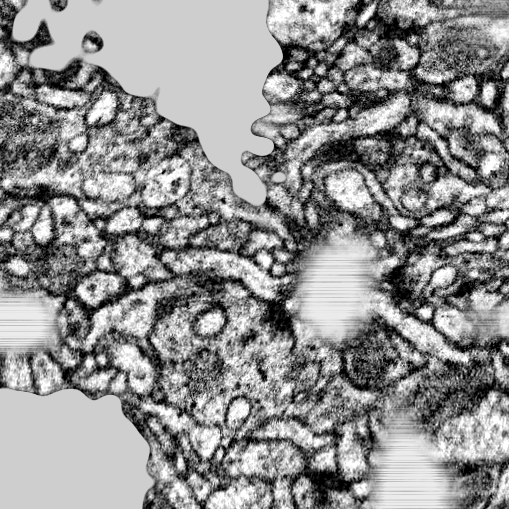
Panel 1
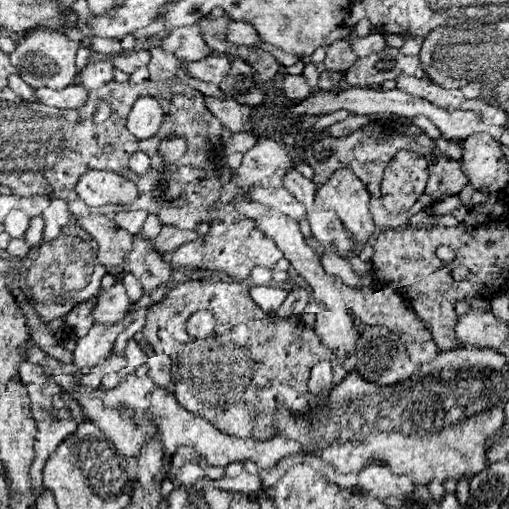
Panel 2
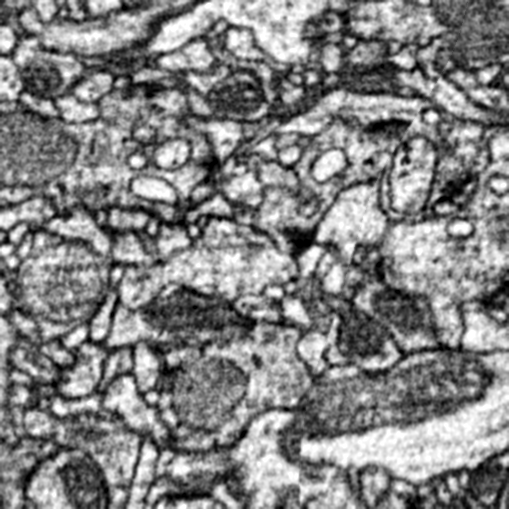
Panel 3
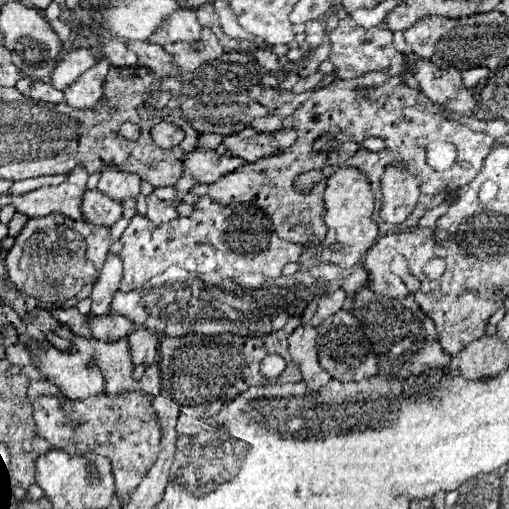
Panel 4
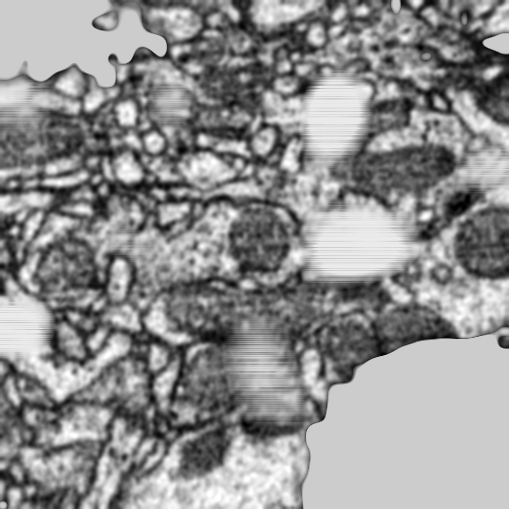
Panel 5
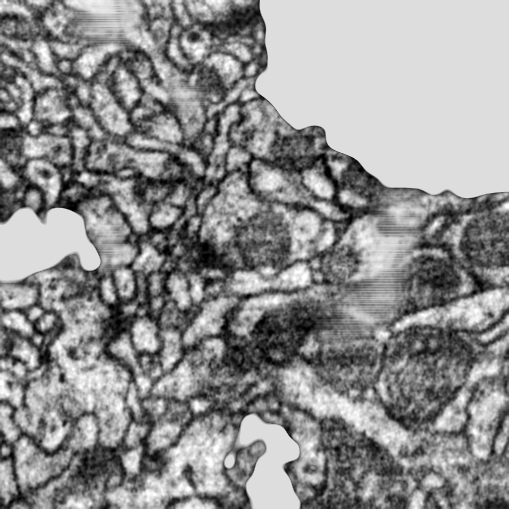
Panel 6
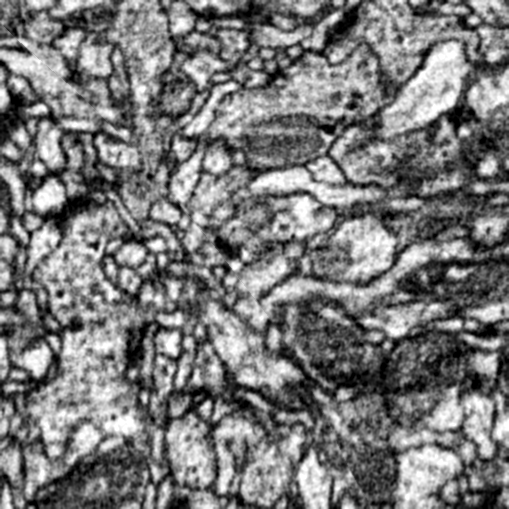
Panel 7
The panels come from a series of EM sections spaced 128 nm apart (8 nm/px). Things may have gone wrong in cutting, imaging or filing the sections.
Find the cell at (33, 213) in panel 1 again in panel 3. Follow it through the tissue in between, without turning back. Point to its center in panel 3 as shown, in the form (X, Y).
(16, 235)

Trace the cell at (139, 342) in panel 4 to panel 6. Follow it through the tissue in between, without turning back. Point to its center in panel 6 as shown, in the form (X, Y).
(171, 353)

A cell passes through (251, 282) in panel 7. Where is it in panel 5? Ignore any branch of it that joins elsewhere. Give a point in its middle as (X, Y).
(163, 385)

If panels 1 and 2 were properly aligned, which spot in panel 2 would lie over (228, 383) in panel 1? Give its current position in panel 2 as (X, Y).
(242, 386)

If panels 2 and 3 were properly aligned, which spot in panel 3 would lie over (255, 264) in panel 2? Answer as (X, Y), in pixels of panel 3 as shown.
(258, 278)

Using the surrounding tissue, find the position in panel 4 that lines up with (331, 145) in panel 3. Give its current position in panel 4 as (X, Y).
(325, 126)

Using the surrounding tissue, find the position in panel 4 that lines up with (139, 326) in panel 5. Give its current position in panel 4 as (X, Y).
(129, 321)

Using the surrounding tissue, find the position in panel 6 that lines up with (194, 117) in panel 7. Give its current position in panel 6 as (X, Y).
(209, 133)

